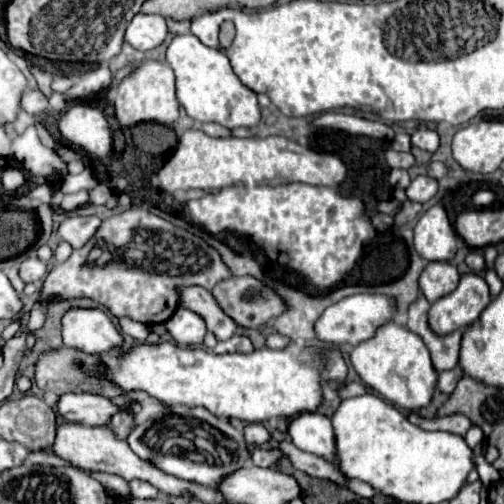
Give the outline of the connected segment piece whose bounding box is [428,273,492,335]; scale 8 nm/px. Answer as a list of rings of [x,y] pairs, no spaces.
[[[464,273],[452,293],[432,303],[428,325],[438,335],[446,335],[454,329],[466,327],[476,321],[476,317],[480,317],[490,299],[490,289],[484,277],[480,273]]]

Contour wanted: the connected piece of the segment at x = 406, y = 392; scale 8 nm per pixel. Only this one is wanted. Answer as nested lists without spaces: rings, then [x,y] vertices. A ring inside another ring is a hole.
[[[394,321],[380,325],[374,337],[350,349],[350,363],[364,385],[372,387],[376,393],[380,393],[394,405],[406,411],[416,411],[430,403],[438,373],[432,369],[430,351],[424,345],[422,337],[406,327],[400,327]]]

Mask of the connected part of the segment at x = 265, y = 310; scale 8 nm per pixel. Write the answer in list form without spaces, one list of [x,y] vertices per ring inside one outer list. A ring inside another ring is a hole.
[[[252,275],[224,279],[212,295],[240,327],[264,325],[286,311],[282,297]]]

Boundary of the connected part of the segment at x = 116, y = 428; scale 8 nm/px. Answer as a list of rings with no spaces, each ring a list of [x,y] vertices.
[[[126,409],[114,413],[108,427],[112,429],[112,433],[114,433],[118,439],[126,441],[126,437],[128,437],[128,435],[134,431],[134,427],[136,427],[136,425],[134,425],[134,413],[132,413],[132,411],[126,411]]]

